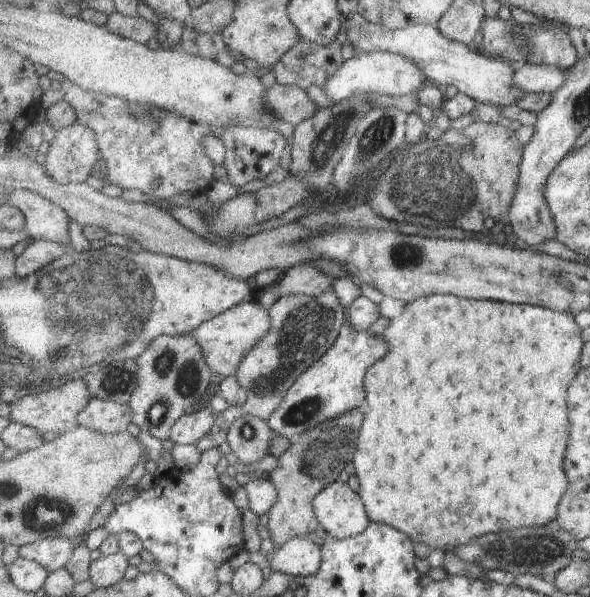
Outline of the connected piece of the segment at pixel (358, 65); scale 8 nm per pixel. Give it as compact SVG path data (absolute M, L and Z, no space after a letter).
M391 52L364 53L347 60L339 72L323 86L325 96L335 103L343 103L359 94L379 94L388 96L416 96L429 80L425 72L409 58Z

